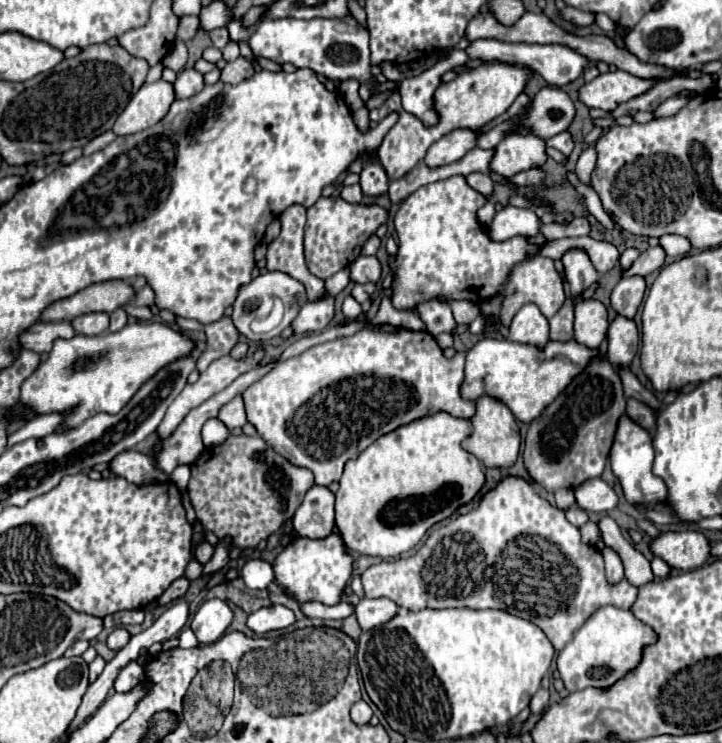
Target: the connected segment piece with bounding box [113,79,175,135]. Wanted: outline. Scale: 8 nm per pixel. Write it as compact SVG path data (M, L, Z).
M159 79L155 83L145 83L129 101L125 111L117 117L113 125L115 135L133 135L141 129L159 123L175 101L173 85Z

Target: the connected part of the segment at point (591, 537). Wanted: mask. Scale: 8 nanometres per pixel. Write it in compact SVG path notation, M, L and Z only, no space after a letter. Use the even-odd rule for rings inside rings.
M589 521L587 525L581 527L581 539L583 539L583 543L587 543L587 545L595 545L597 535L599 535L599 527L597 527L595 523Z

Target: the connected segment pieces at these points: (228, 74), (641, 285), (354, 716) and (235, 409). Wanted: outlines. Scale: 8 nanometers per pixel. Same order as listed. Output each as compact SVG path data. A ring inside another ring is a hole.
M237 57L235 61L229 61L229 63L221 69L221 81L235 85L235 83L239 83L239 81L243 81L243 79L249 79L253 73L255 73L255 71L253 71L253 65L251 65L247 59Z
M637 275L623 277L611 291L611 307L617 315L633 319L645 295L645 281Z
M357 701L357 703L351 707L351 721L353 721L355 725L365 725L365 723L369 723L371 717L373 717L371 707L369 707L365 701Z
M237 395L233 401L229 401L227 405L223 405L217 417L227 425L227 429L243 427L243 425L247 423L247 413L245 413L243 397L241 397L241 395Z

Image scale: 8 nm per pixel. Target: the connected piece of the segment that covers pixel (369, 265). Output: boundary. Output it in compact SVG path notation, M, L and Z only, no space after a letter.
M361 255L357 261L353 261L353 265L349 265L349 271L353 283L377 283L381 277L381 263L377 257Z

